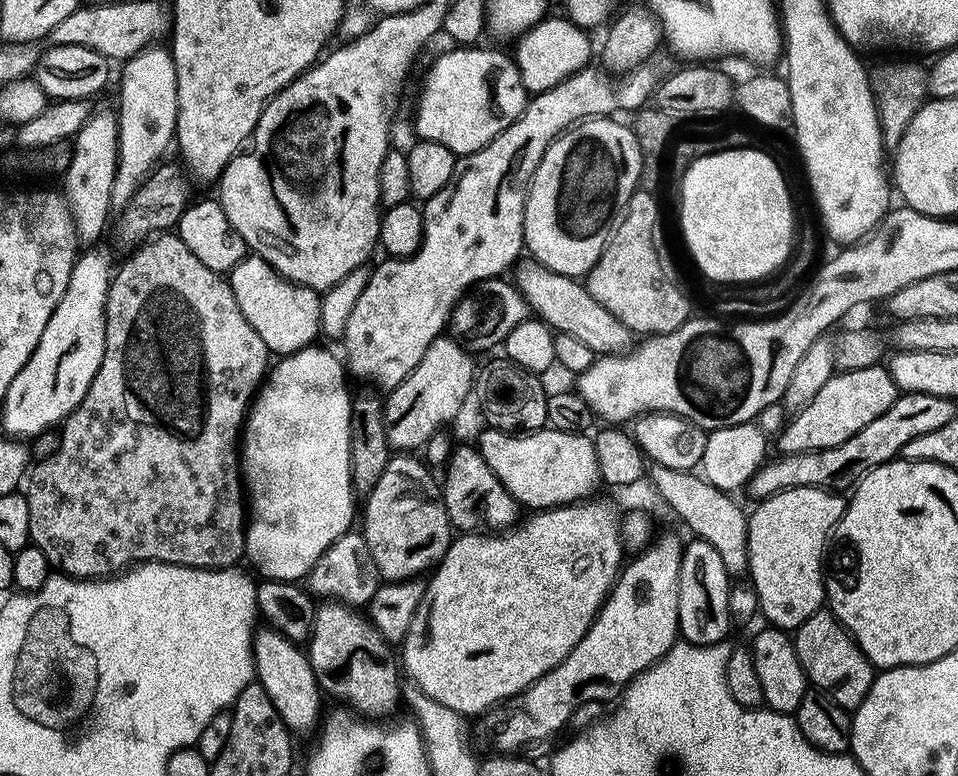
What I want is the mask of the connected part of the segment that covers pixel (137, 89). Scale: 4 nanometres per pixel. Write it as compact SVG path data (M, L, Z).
M149 46L142 49L137 56L133 56L131 60L127 61L123 65L124 73L120 76L120 108L118 107L118 123L120 125L120 157L116 163L116 177L114 178L114 190L112 191L112 206L113 209L123 210L128 207L128 203L132 201L132 195L137 192L148 179L148 173L152 171L153 168L157 167L160 155L168 148L168 143L171 145L173 143L176 134L176 111L178 110L178 82L176 81L176 67L172 61L172 53L167 47L160 48L161 46Z

